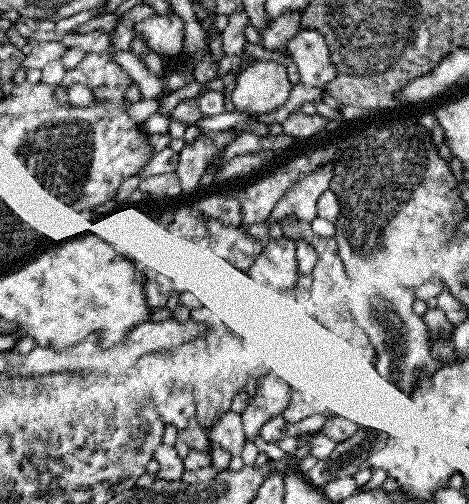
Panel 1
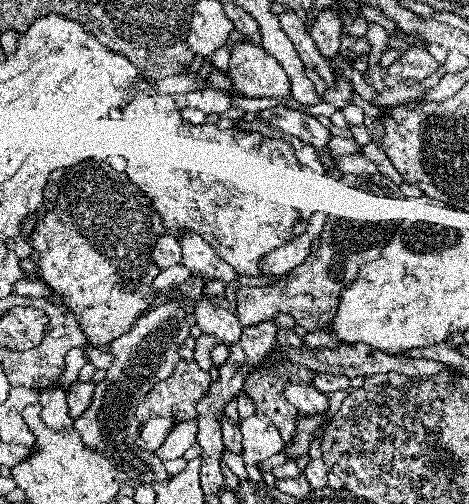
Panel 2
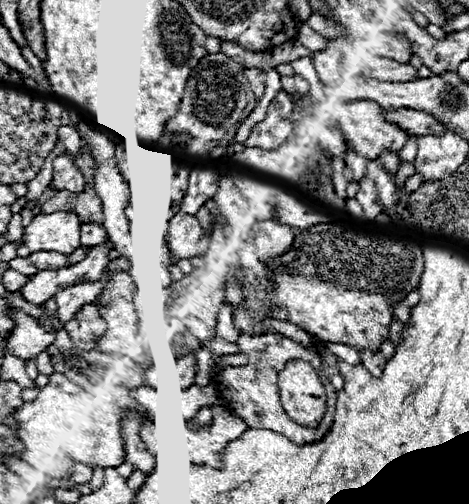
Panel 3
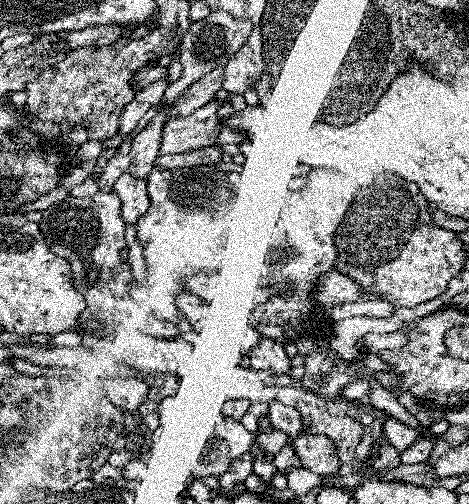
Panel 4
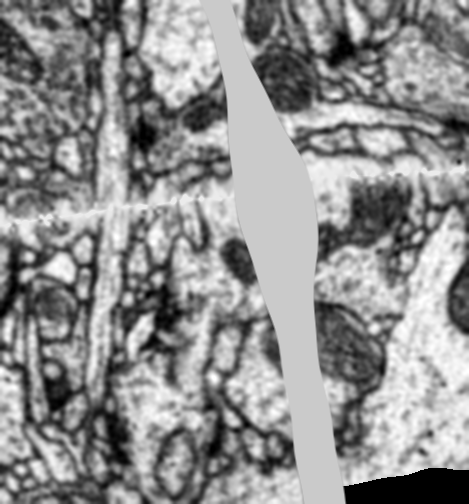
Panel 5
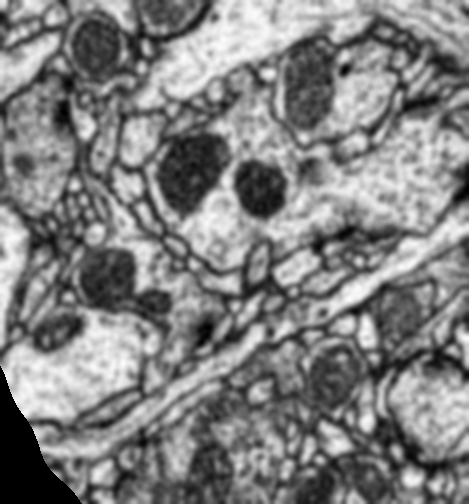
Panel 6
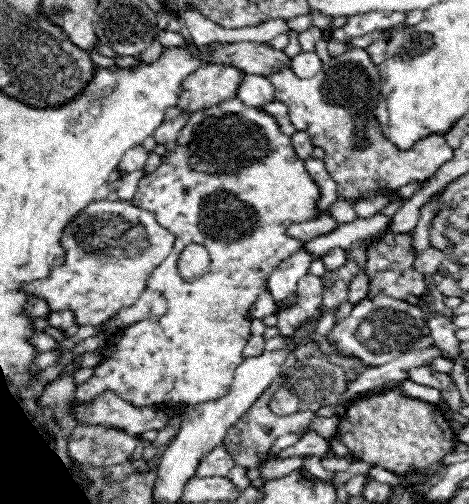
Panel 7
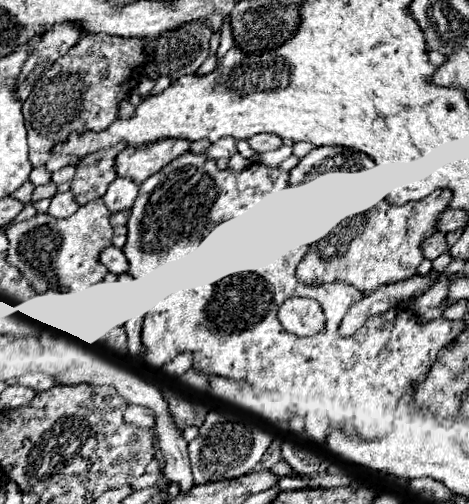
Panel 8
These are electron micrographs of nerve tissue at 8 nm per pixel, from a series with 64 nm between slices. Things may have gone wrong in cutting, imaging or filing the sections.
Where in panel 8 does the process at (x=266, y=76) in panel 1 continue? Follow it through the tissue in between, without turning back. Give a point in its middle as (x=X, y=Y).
(x=141, y=162)

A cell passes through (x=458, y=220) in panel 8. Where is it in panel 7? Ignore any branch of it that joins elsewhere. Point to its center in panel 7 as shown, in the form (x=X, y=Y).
(x=36, y=307)

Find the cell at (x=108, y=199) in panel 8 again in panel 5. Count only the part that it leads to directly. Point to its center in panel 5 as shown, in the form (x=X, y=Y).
(x=379, y=142)

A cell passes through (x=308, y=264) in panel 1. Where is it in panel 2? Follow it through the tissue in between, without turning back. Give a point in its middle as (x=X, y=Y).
(x=192, y=287)

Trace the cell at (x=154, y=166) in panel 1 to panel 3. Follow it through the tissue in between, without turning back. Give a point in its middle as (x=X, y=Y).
(x=275, y=129)

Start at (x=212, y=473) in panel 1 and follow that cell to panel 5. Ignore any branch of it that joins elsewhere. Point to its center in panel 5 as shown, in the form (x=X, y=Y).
(x=0, y=168)

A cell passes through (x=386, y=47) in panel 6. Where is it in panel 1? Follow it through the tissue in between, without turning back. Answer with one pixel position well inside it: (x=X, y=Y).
(x=398, y=200)

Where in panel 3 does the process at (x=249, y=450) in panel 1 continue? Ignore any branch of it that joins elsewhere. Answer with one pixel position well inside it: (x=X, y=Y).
(x=24, y=267)

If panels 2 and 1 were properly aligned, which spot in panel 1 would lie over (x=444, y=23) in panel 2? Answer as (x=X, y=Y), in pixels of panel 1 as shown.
(x=68, y=29)

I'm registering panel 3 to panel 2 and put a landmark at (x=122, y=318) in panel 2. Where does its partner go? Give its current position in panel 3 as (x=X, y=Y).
(x=238, y=299)

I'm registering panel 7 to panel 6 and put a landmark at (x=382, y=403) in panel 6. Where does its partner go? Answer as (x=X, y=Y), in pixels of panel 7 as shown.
(x=404, y=384)

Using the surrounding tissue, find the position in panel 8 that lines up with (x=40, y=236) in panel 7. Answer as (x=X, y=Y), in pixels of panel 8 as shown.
(x=384, y=149)

